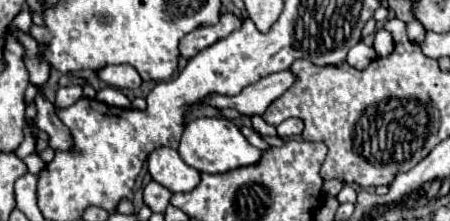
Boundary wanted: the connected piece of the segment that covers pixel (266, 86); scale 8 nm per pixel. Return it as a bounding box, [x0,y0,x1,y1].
[202,71,294,117]

